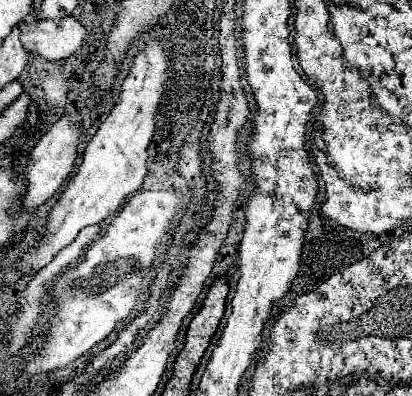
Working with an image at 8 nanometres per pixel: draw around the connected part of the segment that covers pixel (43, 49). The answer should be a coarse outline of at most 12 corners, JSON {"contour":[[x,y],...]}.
{"contour":[[74,16],[20,22],[22,44],[46,60],[78,52],[88,30]]}

